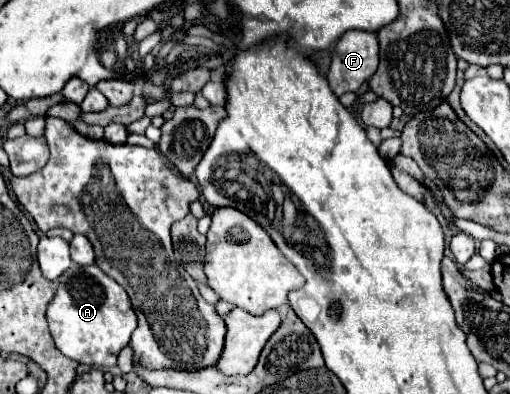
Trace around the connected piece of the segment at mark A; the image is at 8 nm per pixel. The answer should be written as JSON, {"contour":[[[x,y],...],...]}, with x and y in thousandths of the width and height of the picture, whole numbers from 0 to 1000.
{"contour":[[[141,673],[114,718],[110,754],[90,789],[98,845],[110,881],[157,926],[184,926],[196,937],[224,931],[231,896],[251,876],[259,840],[267,835],[267,794],[259,769],[224,708],[216,708],[192,673]]]}

